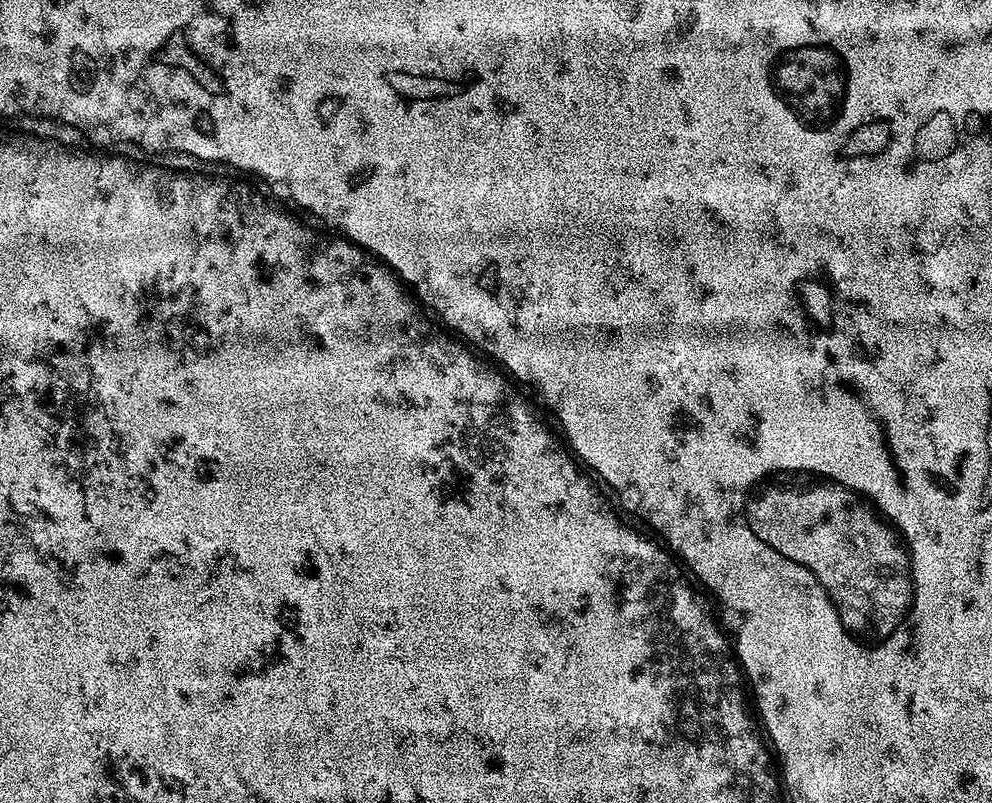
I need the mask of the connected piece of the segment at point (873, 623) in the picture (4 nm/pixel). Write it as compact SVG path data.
M777 472L752 489L746 501L746 515L753 526L768 524L768 529L762 532L764 539L773 546L788 544L787 555L809 568L828 591L842 626L850 634L852 656L884 648L884 644L912 620L916 600L920 600L920 596L916 596L916 556L912 556L912 540L904 536L904 528L900 528L868 492L847 488L807 472Z

